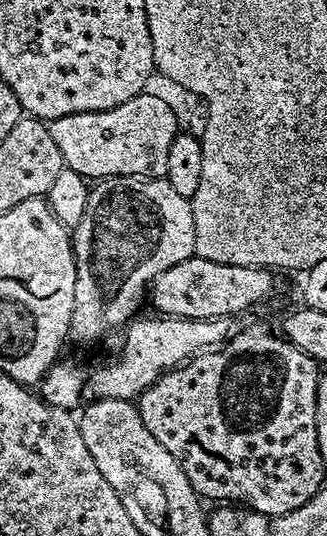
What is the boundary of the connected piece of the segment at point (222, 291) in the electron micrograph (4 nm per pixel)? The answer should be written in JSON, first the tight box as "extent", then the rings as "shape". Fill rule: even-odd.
{"extent":[148,258,274,319],"shape":[[[192,258],[162,271],[148,288],[155,312],[176,319],[224,319],[262,303],[274,291],[273,270],[265,267],[224,265],[220,261]]]}

